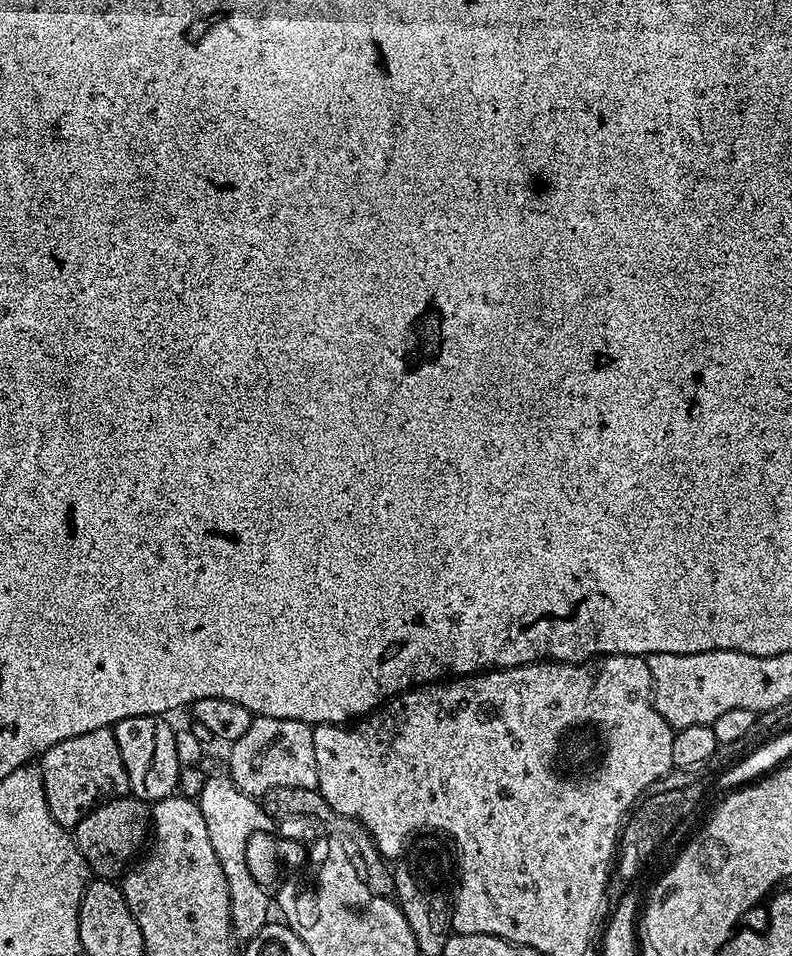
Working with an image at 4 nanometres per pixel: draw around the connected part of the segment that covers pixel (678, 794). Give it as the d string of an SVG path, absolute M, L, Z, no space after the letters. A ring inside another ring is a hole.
M682 789L669 790L666 793L654 794L641 799L633 807L630 815L622 825L622 831L618 837L618 863L610 877L608 895L619 898L625 895L628 883L640 872L644 859L679 826L684 820L684 808L692 804L690 795Z

